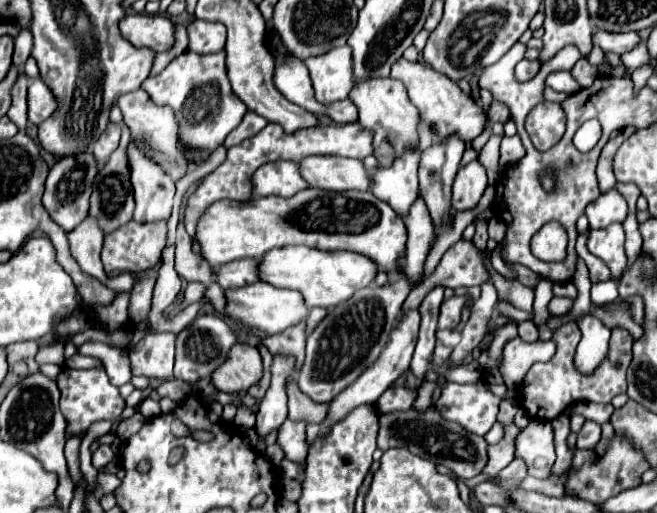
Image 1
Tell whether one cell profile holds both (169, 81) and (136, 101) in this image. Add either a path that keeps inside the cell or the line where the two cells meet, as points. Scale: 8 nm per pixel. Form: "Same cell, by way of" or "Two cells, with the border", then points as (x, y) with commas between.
Two cells, with the border (142, 87), (158, 104), (168, 105), (173, 108), (179, 126), (181, 143), (190, 148), (208, 151)

